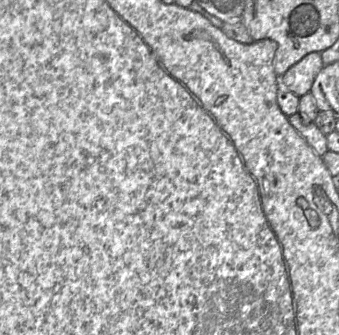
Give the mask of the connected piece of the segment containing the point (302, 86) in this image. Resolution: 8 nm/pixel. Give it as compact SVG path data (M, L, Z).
M310 52L280 76L280 85L298 97L306 95L323 67L321 52Z

